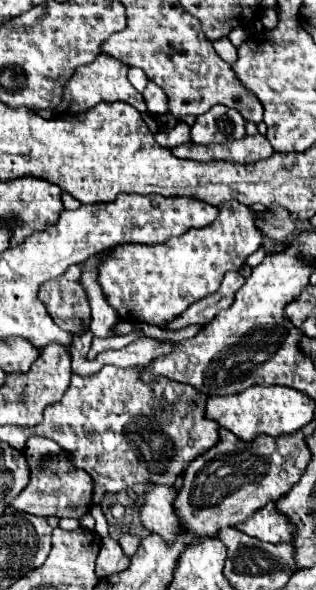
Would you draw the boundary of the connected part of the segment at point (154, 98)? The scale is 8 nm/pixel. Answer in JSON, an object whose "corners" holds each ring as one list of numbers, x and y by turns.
{"corners":[[149,82,145,92,143,92,143,98,145,98,145,104,147,104,147,110,153,114,153,116,161,116,165,114,169,108,167,108,167,96,161,88,157,88,157,84]]}

